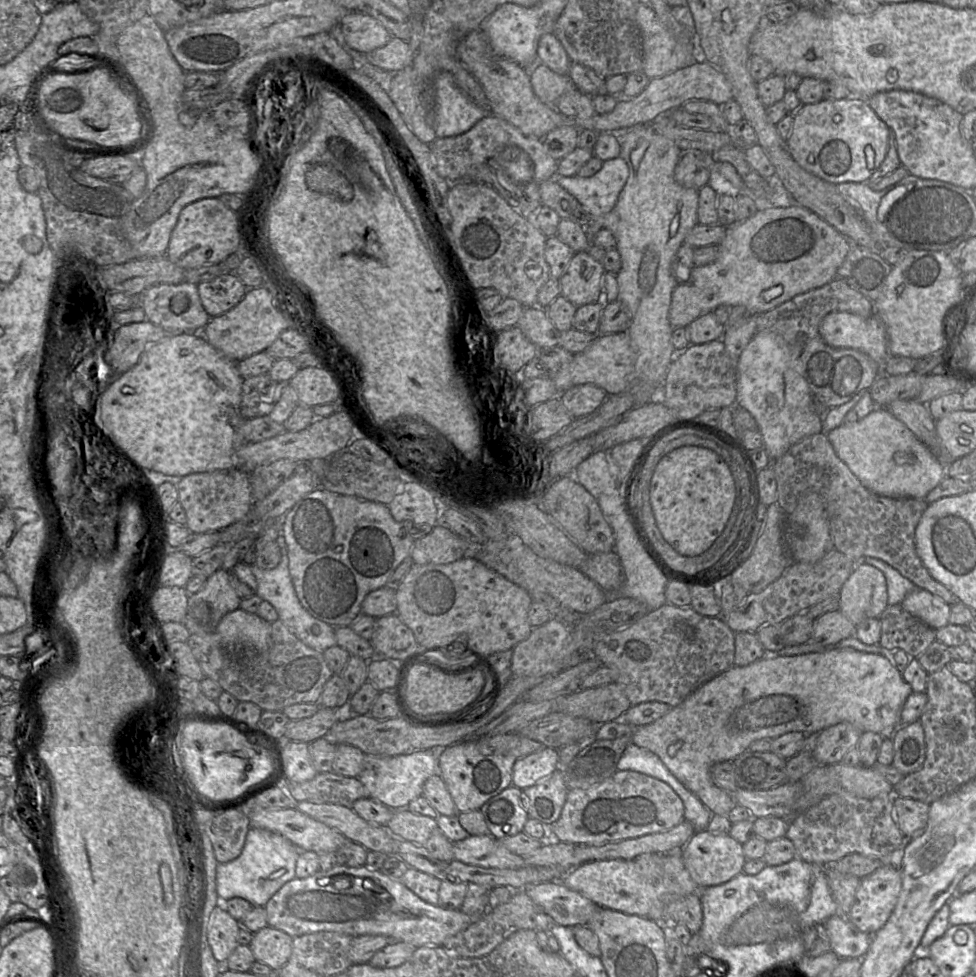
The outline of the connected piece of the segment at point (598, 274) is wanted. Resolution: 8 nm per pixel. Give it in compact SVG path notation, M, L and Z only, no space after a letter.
M587 250L574 253L565 272L559 278L560 295L576 307L602 301L601 284L605 272L602 263L595 260Z

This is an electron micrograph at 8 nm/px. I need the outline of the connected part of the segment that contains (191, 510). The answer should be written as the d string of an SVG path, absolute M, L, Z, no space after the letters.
M244 469L192 473L182 477L176 489L178 501L186 513L186 526L191 533L219 532L244 519L253 507L249 472Z

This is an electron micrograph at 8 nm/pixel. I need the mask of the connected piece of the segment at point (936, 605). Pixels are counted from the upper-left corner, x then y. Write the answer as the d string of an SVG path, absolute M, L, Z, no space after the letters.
M917 588L902 601L902 607L934 630L949 624L950 604L931 592Z

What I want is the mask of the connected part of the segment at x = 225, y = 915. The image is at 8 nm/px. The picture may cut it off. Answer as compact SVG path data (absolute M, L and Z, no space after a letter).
M221 907L210 913L207 925L207 941L217 961L226 960L237 944L240 922Z

